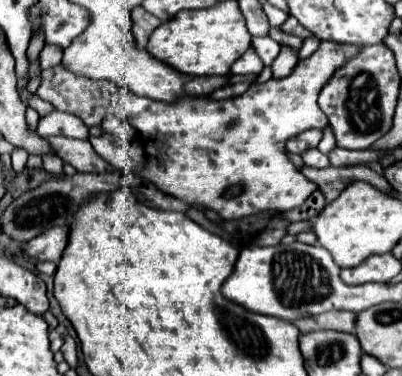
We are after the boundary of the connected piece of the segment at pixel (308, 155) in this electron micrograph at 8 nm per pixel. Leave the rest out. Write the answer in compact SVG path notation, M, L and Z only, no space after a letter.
M310 149L310 151L306 151L306 153L302 155L302 159L304 159L304 165L308 165L308 167L316 167L316 169L330 167L328 157L324 157L318 149Z

